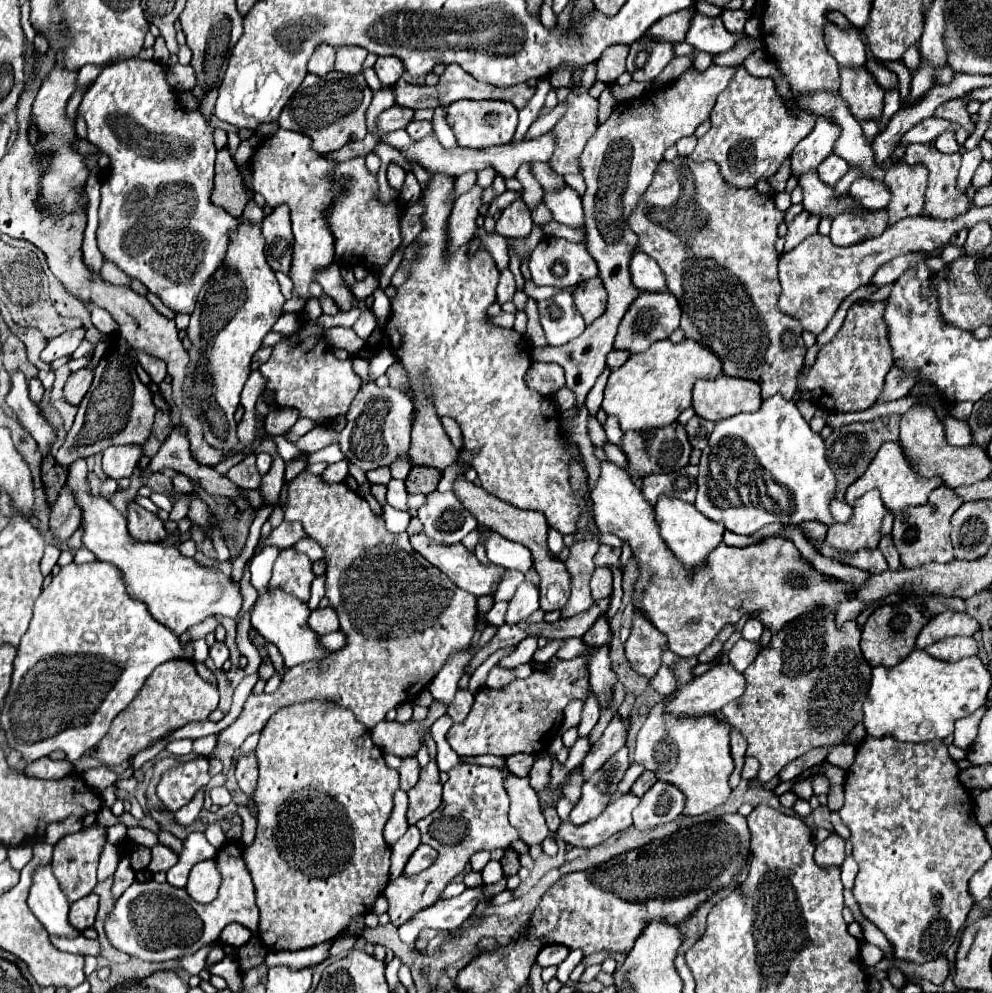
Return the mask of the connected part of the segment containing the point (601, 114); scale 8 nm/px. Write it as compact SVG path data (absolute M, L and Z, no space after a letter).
M609 86L601 93L598 101L598 124L601 125L609 118L618 102L612 96Z

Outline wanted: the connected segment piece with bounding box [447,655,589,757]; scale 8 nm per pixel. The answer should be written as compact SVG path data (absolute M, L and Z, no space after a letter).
M575 657L569 661L551 659L547 671L535 671L527 679L515 679L501 691L487 691L483 687L475 695L475 703L467 719L453 725L447 733L447 741L457 755L515 755L545 753L553 737L563 723L563 709L571 699L585 701L589 695L589 671L587 657Z

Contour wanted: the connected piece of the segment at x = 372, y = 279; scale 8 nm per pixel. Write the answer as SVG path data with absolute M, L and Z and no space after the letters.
M371 273L365 279L351 283L351 291L353 291L355 299L367 299L377 287L379 287L379 279L375 275L371 275Z

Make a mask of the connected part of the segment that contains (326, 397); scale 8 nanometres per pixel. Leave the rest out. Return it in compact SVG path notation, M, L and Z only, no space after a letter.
M285 335L277 345L273 345L269 361L259 367L259 373L267 381L265 391L273 393L275 403L279 407L293 407L299 411L299 417L303 417L297 419L297 423L285 433L285 439L291 443L295 443L313 427L327 425L335 417L345 415L349 411L353 397L361 389L361 379L353 371L351 363L337 359L335 355L331 355L327 347L327 341L319 335L299 341L293 341L291 335Z

